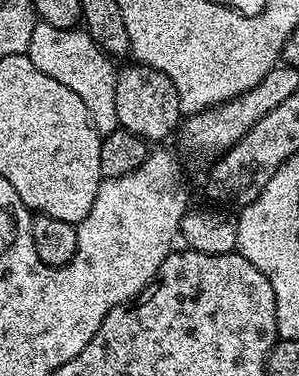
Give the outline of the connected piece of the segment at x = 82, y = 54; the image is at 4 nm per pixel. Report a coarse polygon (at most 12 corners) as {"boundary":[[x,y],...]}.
{"boundary":[[37,21],[26,55],[119,129],[117,65],[85,29]]}

